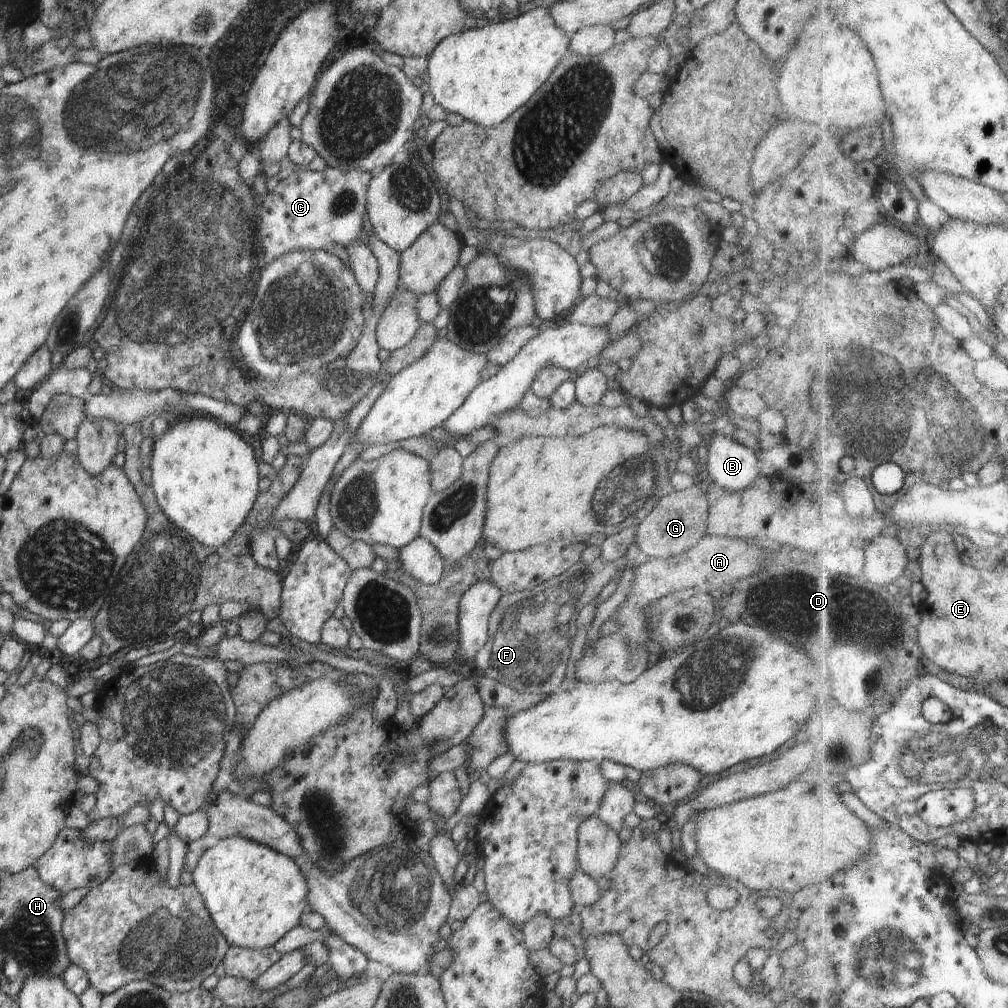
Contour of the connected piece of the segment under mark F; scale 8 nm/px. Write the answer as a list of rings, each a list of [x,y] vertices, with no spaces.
[[[626,556],[612,562],[601,557],[590,564],[578,561],[561,575],[535,586],[529,591],[503,594],[488,617],[488,638],[476,652],[473,669],[506,684],[519,693],[558,692],[564,680],[576,618],[588,602],[620,572],[628,569]]]

